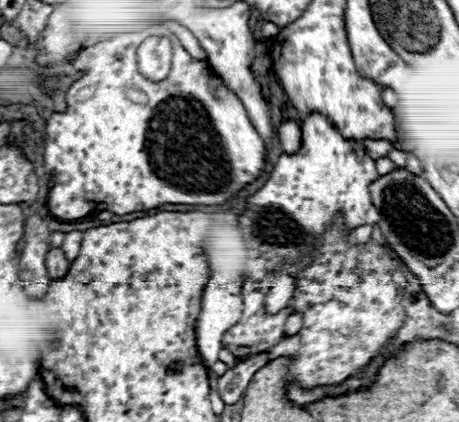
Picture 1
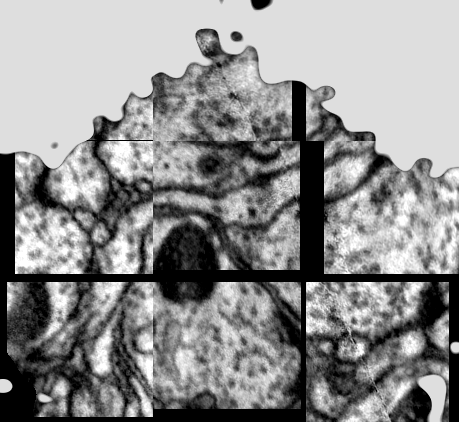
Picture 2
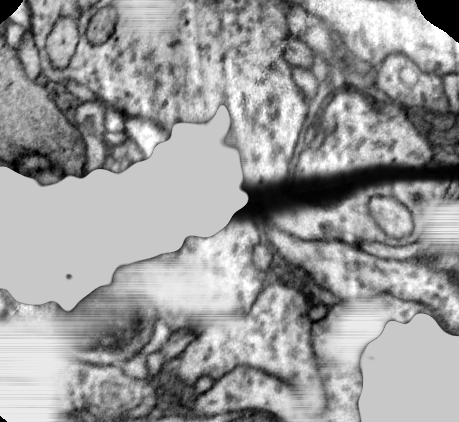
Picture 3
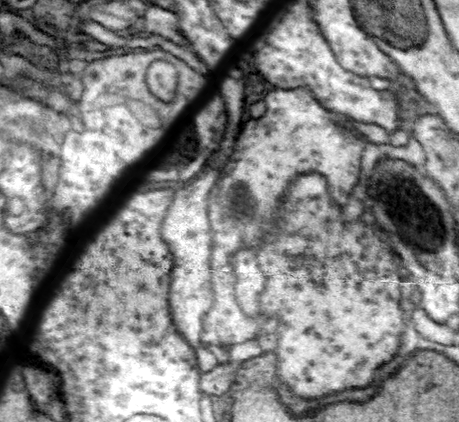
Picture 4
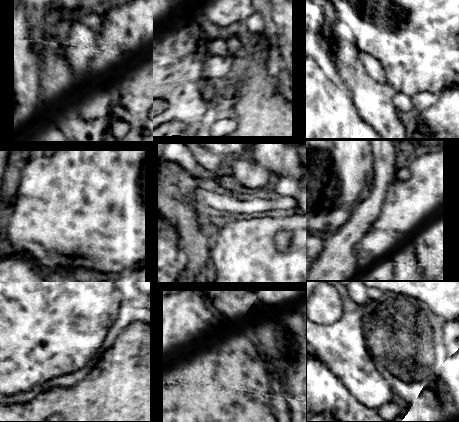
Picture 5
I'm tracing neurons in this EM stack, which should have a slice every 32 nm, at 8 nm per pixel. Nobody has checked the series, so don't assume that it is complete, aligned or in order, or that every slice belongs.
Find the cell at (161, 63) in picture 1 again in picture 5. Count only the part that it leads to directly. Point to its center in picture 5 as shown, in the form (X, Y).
(283, 239)

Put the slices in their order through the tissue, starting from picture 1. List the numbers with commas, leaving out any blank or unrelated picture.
1, 3, 4, 2, 5

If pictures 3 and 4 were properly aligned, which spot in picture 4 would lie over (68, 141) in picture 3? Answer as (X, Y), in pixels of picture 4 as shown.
(252, 379)

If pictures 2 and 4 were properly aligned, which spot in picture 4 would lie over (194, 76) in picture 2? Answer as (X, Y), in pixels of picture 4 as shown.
(358, 258)

